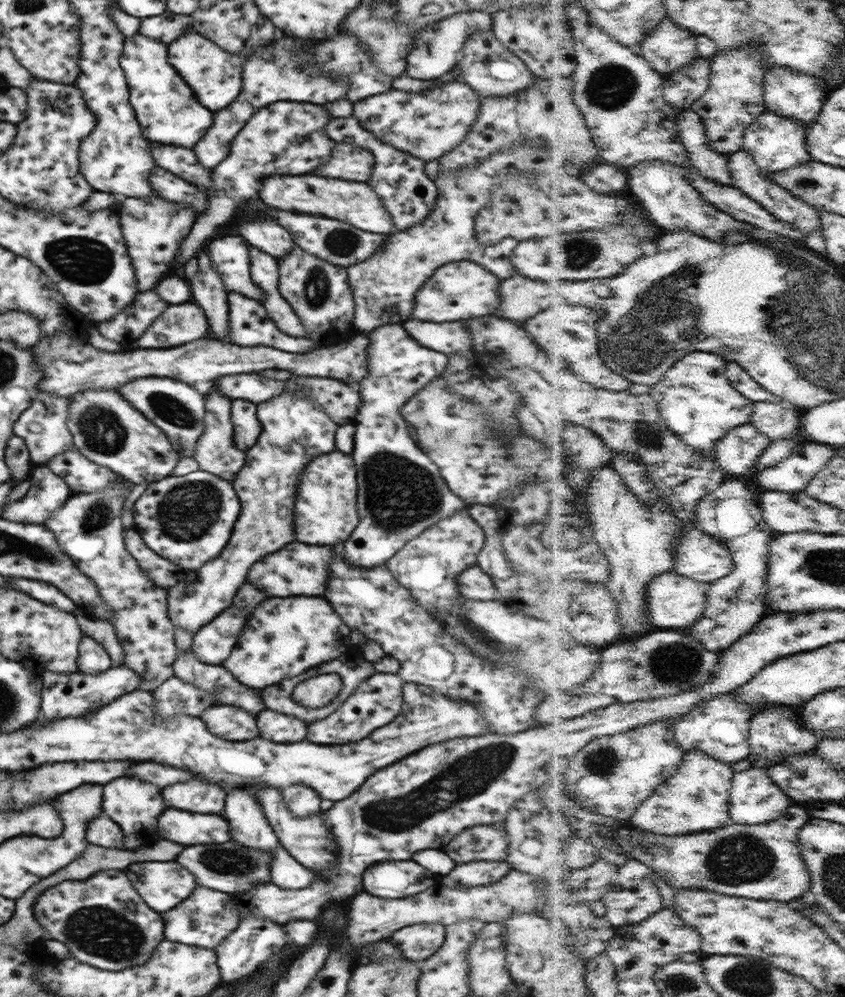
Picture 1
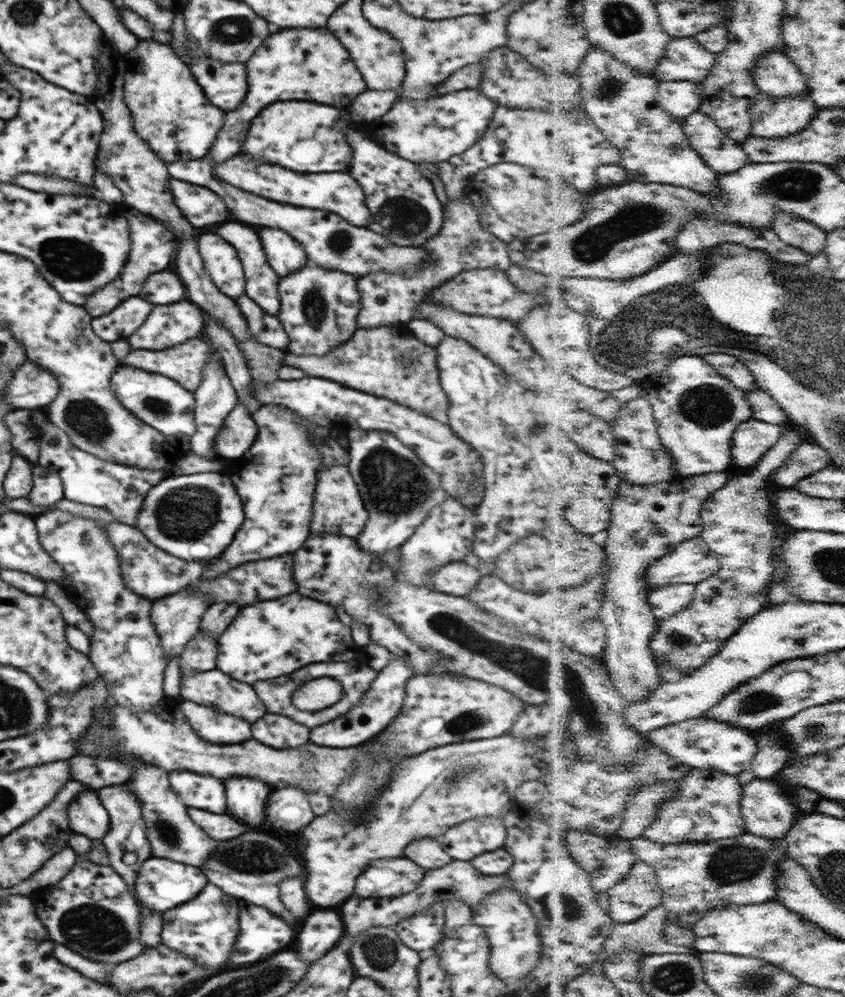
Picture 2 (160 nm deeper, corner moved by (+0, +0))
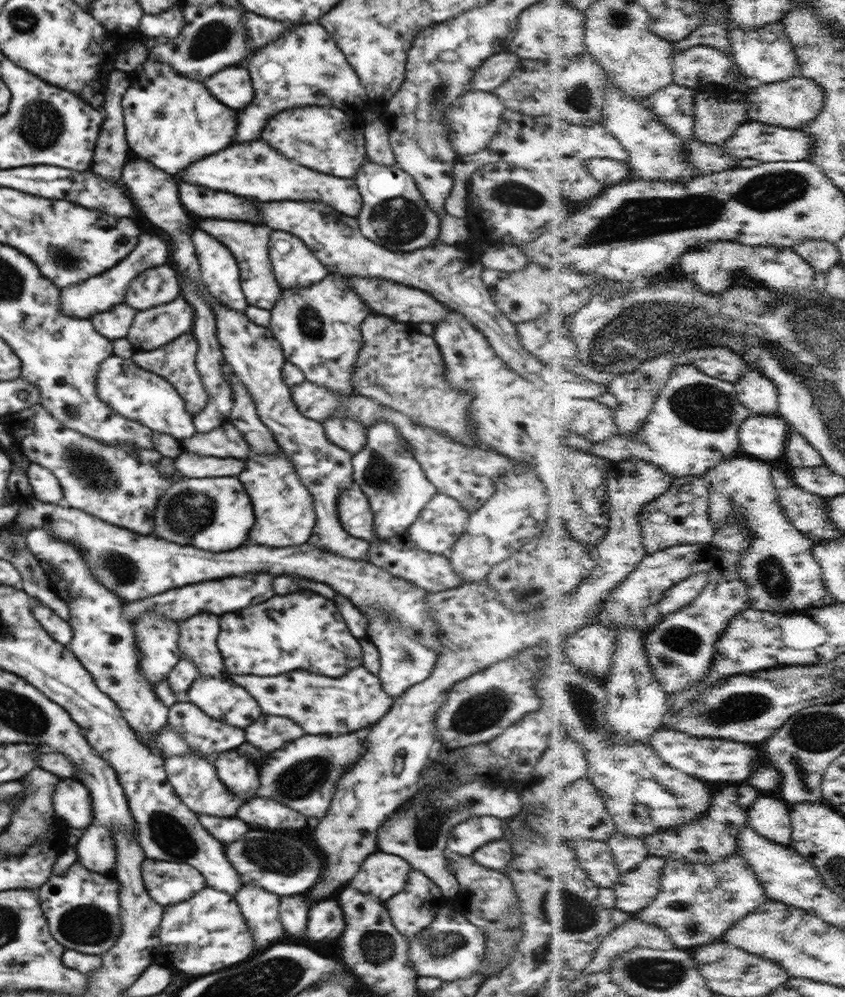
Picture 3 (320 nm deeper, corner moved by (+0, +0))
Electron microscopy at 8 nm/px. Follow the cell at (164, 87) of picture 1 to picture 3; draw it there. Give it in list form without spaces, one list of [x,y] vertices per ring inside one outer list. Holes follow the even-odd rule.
[[[147,57],[144,64],[137,71],[141,80],[132,80],[125,92],[121,105],[123,108],[123,121],[125,124],[125,138],[130,151],[150,162],[159,170],[174,176],[194,162],[216,154],[232,144],[232,139],[237,129],[237,114],[218,99],[207,89],[205,84],[180,76],[169,64],[157,62]]]

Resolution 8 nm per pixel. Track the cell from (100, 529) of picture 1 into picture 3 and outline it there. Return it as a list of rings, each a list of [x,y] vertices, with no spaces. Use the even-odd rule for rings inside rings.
[[[35,528],[25,536],[28,550],[38,559],[55,591],[68,605],[70,620],[67,622],[74,631],[68,651],[72,651],[90,673],[96,687],[118,705],[139,741],[149,744],[147,736],[161,732],[167,725],[169,707],[158,699],[154,685],[139,672],[136,628],[135,623],[130,623],[123,615],[125,601],[96,580],[75,544],[56,538],[49,528]]]

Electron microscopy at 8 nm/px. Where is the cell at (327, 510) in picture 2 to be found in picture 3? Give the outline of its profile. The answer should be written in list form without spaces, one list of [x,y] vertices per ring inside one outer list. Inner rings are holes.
[[[358,486],[338,494],[337,513],[340,524],[351,537],[369,542],[375,538],[373,512],[369,500]]]

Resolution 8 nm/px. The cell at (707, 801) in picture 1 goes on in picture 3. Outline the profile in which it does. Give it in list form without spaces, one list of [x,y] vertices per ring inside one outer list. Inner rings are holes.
[[[728,782],[726,787],[714,793],[713,808],[703,820],[645,837],[652,856],[658,855],[664,858],[671,856],[686,862],[713,864],[713,862],[722,862],[725,858],[733,856],[735,852],[739,852],[739,834],[750,823],[749,811],[740,802],[740,786],[741,782]]]

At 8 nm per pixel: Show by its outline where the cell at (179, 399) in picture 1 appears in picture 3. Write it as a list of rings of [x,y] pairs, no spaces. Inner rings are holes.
[[[114,354],[106,358],[95,374],[95,389],[98,398],[114,412],[156,433],[170,434],[180,441],[197,433],[193,418],[185,411],[185,402],[176,389],[165,378],[140,368],[131,358]]]

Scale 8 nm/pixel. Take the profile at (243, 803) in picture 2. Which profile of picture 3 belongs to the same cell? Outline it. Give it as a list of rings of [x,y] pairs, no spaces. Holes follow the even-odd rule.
[[[232,750],[218,753],[217,756],[216,762],[212,764],[215,766],[219,778],[222,778],[221,781],[232,792],[244,794],[240,798],[244,799],[245,802],[256,797],[254,792],[256,792],[259,784],[259,772],[256,770],[256,766],[248,758],[240,756],[238,752],[232,752]],[[250,792],[252,792],[252,796],[246,796]]]

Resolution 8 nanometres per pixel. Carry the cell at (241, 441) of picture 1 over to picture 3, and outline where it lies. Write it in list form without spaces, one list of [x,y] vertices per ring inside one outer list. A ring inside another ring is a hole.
[[[230,422],[207,433],[196,433],[181,440],[184,452],[216,458],[246,459],[251,455],[248,443],[239,430]]]

